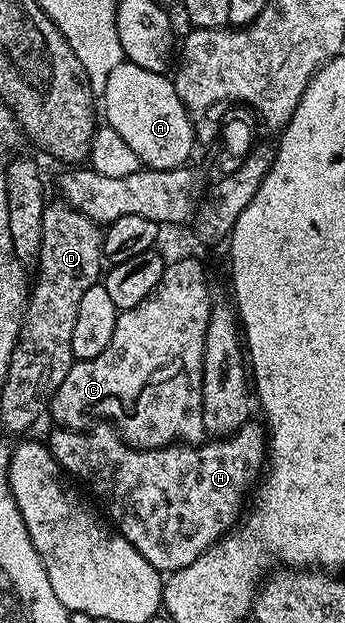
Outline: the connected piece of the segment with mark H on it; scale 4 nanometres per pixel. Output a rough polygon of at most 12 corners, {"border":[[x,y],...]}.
{"border":[[54,429],[148,565],[192,565],[239,522],[268,432],[151,451]]}

